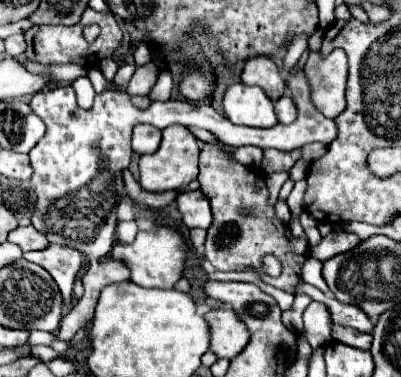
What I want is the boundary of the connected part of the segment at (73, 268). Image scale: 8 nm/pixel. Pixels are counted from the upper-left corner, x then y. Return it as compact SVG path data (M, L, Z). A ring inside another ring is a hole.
M49 245L43 251L23 253L23 257L47 269L61 289L63 303L73 305L74 281L83 265L83 255L77 249L71 249L65 245Z

